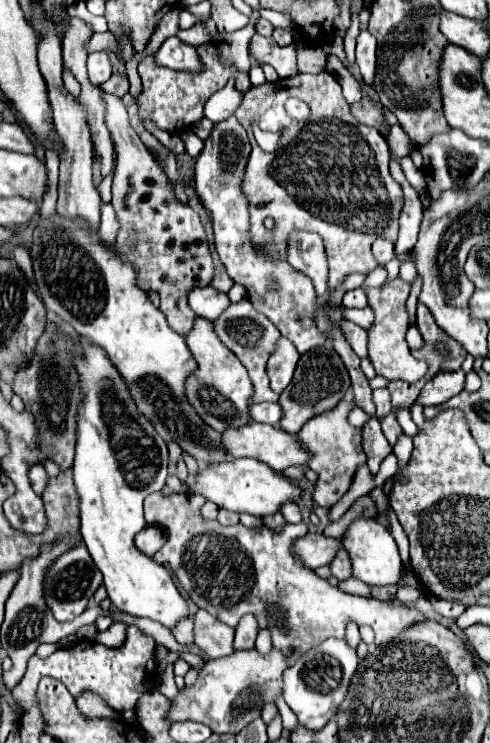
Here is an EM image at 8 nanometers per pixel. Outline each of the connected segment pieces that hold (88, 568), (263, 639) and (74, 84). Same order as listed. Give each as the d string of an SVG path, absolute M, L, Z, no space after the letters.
M78 546L70 552L66 552L64 556L60 556L60 560L56 560L56 564L52 564L52 568L48 570L48 576L44 582L46 604L54 612L54 618L58 622L70 622L86 610L88 600L94 596L94 592L100 588L100 584L102 584L100 570L92 562L86 546Z
M260 630L258 632L258 638L256 638L256 650L260 652L260 654L270 654L270 650L272 650L272 642L270 642L270 632L268 630Z
M63 70L62 78L64 86L66 87L69 94L78 97L80 93L80 83L67 70Z

